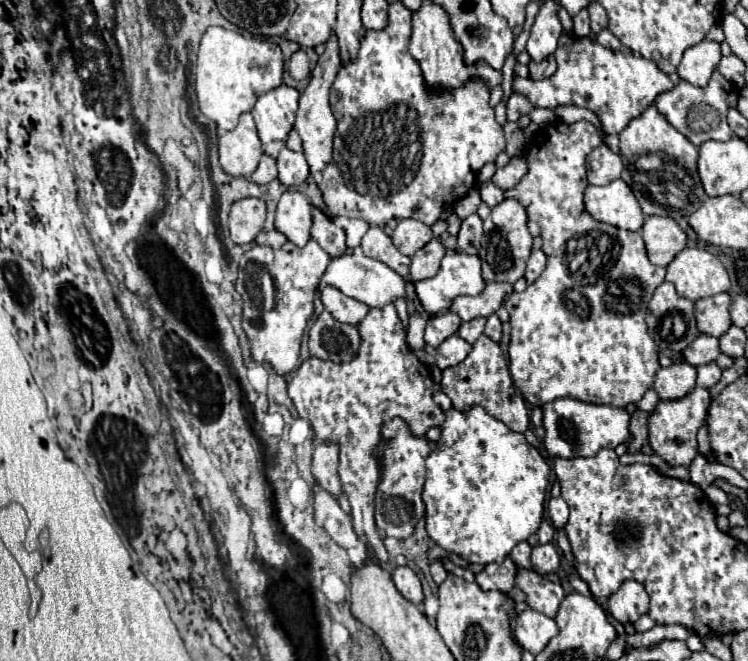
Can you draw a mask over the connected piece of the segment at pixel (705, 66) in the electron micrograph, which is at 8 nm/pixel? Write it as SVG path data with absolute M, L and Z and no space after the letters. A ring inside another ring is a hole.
M702 41L690 49L686 49L682 63L678 65L680 79L688 81L694 87L706 87L712 71L718 67L722 55L720 45L714 41Z

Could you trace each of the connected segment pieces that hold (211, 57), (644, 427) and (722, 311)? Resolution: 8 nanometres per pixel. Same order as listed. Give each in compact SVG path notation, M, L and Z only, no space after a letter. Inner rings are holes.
M208 27L202 37L196 67L196 95L200 111L218 125L218 131L230 131L238 125L238 117L252 111L256 99L270 89L282 85L284 55L278 43L244 37L224 27Z
M636 409L636 413L632 415L632 419L630 419L630 433L632 433L634 441L630 441L630 445L628 445L630 453L640 451L640 447L648 441L648 417L650 417L650 413L640 411L640 409Z
M718 293L714 297L698 299L694 303L698 331L712 337L722 337L732 325L730 305L732 305L730 293Z

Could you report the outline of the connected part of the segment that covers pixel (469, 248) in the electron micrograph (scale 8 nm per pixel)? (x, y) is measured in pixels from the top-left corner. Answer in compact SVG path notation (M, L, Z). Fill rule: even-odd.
M474 213L462 221L462 229L458 233L458 247L464 253L476 255L480 239L482 239L482 219Z

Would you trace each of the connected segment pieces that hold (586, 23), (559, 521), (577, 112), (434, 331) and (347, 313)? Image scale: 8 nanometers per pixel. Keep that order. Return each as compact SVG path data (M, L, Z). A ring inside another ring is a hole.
M582 9L572 21L574 21L574 33L578 37L586 37L586 35L592 33L590 31L590 15L588 15L588 9Z
M552 497L548 501L548 515L550 515L556 529L564 527L568 521L568 503L562 497Z
M568 105L568 107L556 107L554 113L556 113L556 117L558 117L560 121L564 121L564 123L576 123L576 121L580 121L580 119L586 119L586 121L594 123L594 125L600 129L598 117L596 117L594 113L590 113L588 109L582 109L582 107L576 107L576 105Z
M444 311L444 313L438 313L434 317L430 317L428 325L426 325L426 345L430 347L438 347L444 339L448 339L450 335L454 335L460 327L462 319L452 313L452 311Z
M326 285L320 289L320 299L324 303L324 309L332 313L332 317L336 321L342 321L342 323L360 323L366 313L368 313L368 305L362 305L360 301L354 301L352 297L346 297L342 291Z

